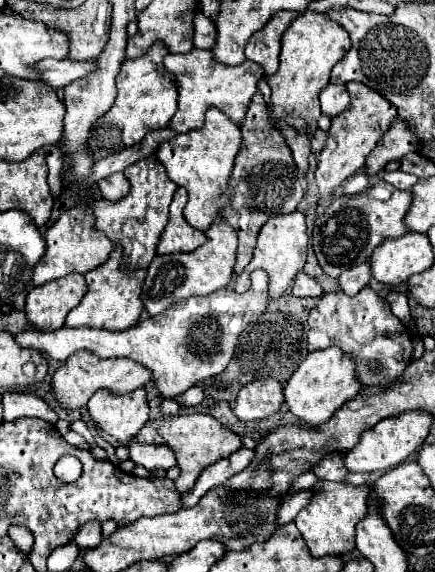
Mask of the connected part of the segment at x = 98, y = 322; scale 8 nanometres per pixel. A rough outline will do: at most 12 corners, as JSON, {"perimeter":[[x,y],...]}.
{"perimeter":[[124,254],[84,274],[88,292],[68,328],[128,330],[142,314],[144,268]]}

